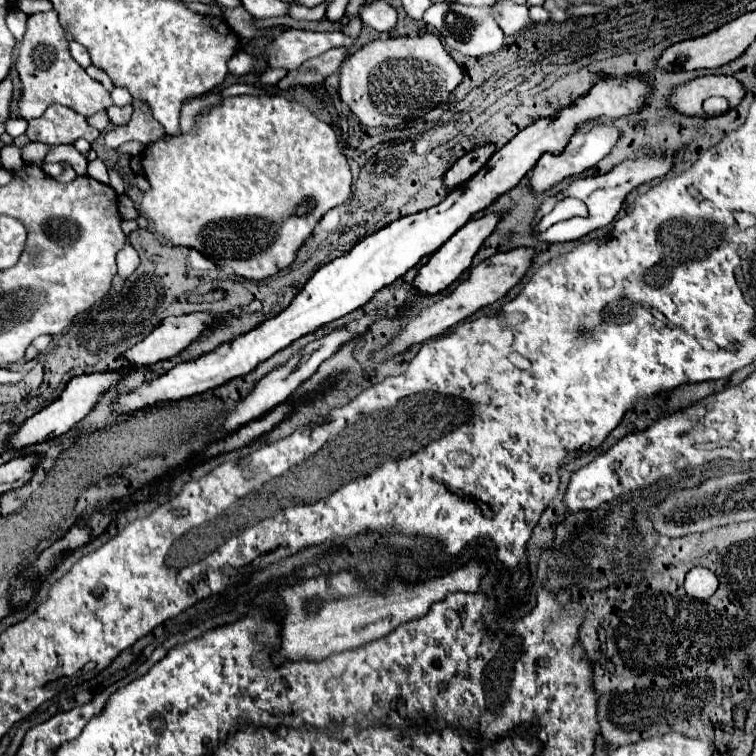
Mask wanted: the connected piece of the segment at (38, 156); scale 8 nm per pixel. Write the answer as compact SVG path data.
M30 142L28 146L22 148L22 158L24 162L42 162L48 152L50 152L50 146L40 142Z

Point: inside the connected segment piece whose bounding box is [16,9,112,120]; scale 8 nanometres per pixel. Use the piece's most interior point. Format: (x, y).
(49, 75)

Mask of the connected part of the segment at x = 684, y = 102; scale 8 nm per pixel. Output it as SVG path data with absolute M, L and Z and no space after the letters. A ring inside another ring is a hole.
M702 76L684 86L680 86L672 96L670 104L686 116L710 116L704 110L704 102L714 96L722 96L730 102L730 108L736 108L746 94L746 88L734 76Z

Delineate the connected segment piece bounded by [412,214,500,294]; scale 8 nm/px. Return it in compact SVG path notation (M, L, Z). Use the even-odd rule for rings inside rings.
M490 214L490 216L484 216L480 220L470 220L466 222L452 238L448 238L448 242L442 244L442 248L438 248L430 260L418 270L414 282L412 282L412 288L416 288L420 294L438 294L438 292L444 292L472 262L474 254L478 252L478 248L482 246L482 242L492 234L492 230L496 228L498 224L498 214Z

